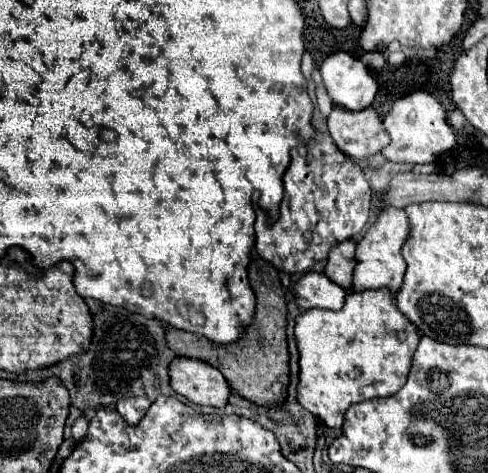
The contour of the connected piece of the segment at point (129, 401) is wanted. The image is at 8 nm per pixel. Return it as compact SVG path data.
M133 396L133 398L125 398L125 400L119 400L117 402L117 410L119 414L129 422L129 424L137 424L147 408L151 406L151 402L147 398L141 398L141 396Z

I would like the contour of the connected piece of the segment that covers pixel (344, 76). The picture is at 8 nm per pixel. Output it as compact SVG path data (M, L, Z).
M349 52L331 54L319 64L319 72L333 104L353 112L371 106L379 84L359 58Z

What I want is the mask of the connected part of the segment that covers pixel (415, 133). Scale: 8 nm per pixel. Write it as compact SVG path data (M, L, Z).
M413 92L405 98L399 98L393 104L391 112L385 116L385 128L391 136L391 144L383 148L383 156L393 162L433 162L441 152L449 150L455 144L455 134L447 124L445 108L429 92Z

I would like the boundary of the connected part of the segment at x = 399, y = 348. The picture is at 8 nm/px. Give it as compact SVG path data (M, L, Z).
M389 290L349 292L341 310L305 310L295 320L295 340L299 350L299 384L297 402L317 416L329 428L343 426L343 414L353 402L385 398L395 394L407 380L411 356L417 348L417 328L393 306Z

